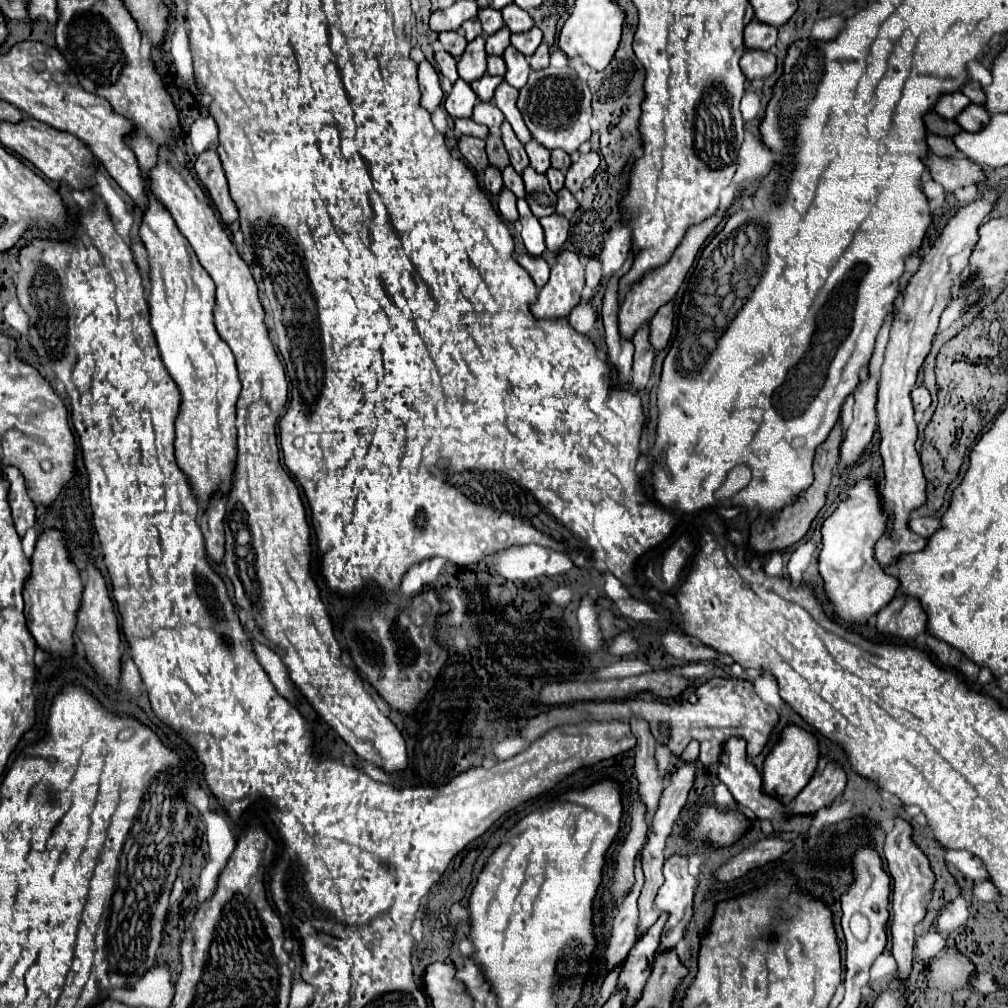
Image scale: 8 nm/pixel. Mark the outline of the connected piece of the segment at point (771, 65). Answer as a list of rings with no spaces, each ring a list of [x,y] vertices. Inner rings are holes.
[[[746,49],[746,53],[740,59],[740,69],[742,69],[742,73],[746,75],[748,81],[764,79],[764,77],[770,77],[774,73],[776,57],[772,53]]]

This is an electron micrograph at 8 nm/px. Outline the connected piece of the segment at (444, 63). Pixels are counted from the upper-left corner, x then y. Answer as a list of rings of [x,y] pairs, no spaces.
[[[438,51],[436,53],[436,63],[440,65],[440,73],[444,77],[448,77],[452,83],[456,83],[460,79],[460,75],[456,71],[456,61],[454,61],[454,57],[448,51]]]

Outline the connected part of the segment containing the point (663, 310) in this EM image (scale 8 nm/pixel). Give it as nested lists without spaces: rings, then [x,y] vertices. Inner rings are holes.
[[[674,303],[662,305],[650,321],[650,345],[658,353],[666,347],[670,333],[672,333],[672,317],[674,317]]]

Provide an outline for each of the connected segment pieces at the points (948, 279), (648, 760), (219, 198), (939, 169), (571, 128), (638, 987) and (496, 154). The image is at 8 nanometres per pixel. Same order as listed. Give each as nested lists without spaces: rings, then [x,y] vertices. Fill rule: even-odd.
[[[984,191],[980,201],[974,201],[962,207],[944,227],[942,235],[936,239],[932,251],[924,257],[916,275],[908,281],[904,289],[902,307],[896,311],[890,341],[884,353],[884,363],[880,367],[880,383],[878,383],[878,433],[880,433],[880,453],[884,459],[884,489],[880,491],[880,501],[886,513],[892,513],[888,519],[888,531],[876,541],[874,555],[880,565],[888,565],[898,559],[900,553],[914,553],[926,545],[926,539],[914,535],[908,529],[908,513],[926,501],[926,479],[922,475],[920,457],[916,451],[918,427],[914,423],[914,409],[910,401],[910,387],[916,381],[918,369],[924,357],[930,351],[934,333],[938,329],[938,317],[946,303],[952,299],[954,281],[962,275],[970,251],[978,241],[978,227],[988,217],[992,203],[996,201],[996,191]]]
[[[634,719],[632,725],[632,733],[636,735],[638,743],[634,747],[634,759],[636,759],[636,777],[640,781],[638,787],[638,797],[642,801],[642,805],[646,807],[646,823],[648,823],[648,835],[652,831],[652,819],[656,815],[662,791],[664,791],[664,771],[658,767],[656,759],[654,759],[654,751],[656,751],[656,739],[650,735],[648,723],[642,723],[640,719]]]
[[[204,151],[198,155],[196,163],[194,163],[194,171],[198,175],[198,181],[202,185],[202,189],[208,193],[208,197],[212,199],[216,211],[220,213],[220,219],[230,225],[238,219],[238,209],[234,207],[234,201],[230,199],[228,193],[228,183],[218,159],[216,151]]]
[[[934,153],[926,159],[928,171],[936,183],[944,187],[946,193],[954,193],[958,187],[966,185],[984,185],[986,173],[984,167],[970,161],[968,157],[936,157]]]
[[[546,67],[542,71],[532,71],[526,87],[520,89],[518,109],[532,133],[532,137],[548,149],[562,149],[566,153],[574,153],[584,141],[590,139],[588,119],[592,115],[590,109],[590,89],[574,69],[564,67]]]
[[[662,913],[658,921],[636,941],[632,951],[626,957],[626,963],[622,967],[618,987],[628,989],[628,999],[624,999],[624,1007],[630,1007],[634,999],[638,999],[648,975],[650,975],[650,961],[654,961],[654,953],[660,947],[660,935],[664,929],[664,923],[668,919],[668,913]]]
[[[488,135],[486,139],[486,153],[488,153],[488,161],[492,167],[496,169],[504,169],[510,165],[510,157],[508,157],[508,151],[506,147],[502,145],[502,139],[500,137],[494,137],[494,135]]]

